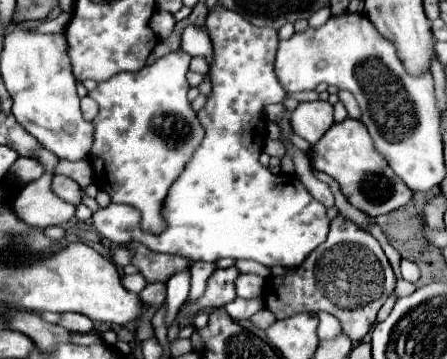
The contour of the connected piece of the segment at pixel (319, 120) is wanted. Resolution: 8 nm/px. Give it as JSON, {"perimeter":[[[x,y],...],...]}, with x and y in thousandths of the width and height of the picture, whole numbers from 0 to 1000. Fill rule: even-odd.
{"perimeter":[[[734,281],[671,287],[649,315],[653,365],[667,370],[676,387],[685,387],[694,404],[702,404],[729,370],[729,359],[743,343],[747,343],[747,331],[743,331],[743,292]]]}

